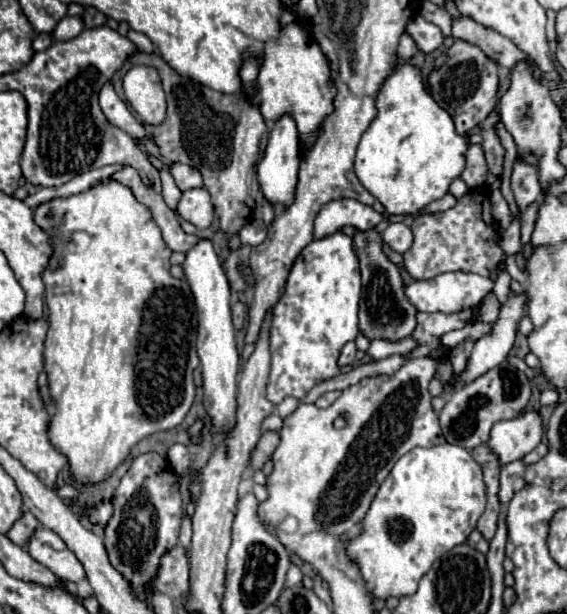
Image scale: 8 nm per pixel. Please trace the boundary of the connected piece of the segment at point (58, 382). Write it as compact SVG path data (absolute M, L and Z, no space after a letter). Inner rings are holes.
M99 180L97 184L93 184L89 190L81 192L81 194L75 194L69 198L59 196L49 202L43 202L37 208L33 208L33 220L41 228L57 230L57 236L63 238L65 244L69 246L69 254L65 254L61 258L59 266L53 268L49 264L41 274L43 284L45 284L45 302L49 308L49 332L47 332L47 340L45 340L45 370L49 374L51 396L57 402L57 412L49 422L49 438L51 438L53 446L69 458L71 474L75 476L77 482L81 482L81 484L99 482L99 480L107 478L129 456L129 450L139 440L143 440L159 430L175 428L185 420L185 416L195 400L193 370L199 366L199 358L197 358L197 350L195 350L195 338L197 338L195 300L193 300L187 280L175 280L171 276L171 272L169 272L171 270L171 264L169 264L171 250L163 242L161 230L153 222L149 208L145 208L141 202L137 202L133 192L129 192L129 188L125 188L125 184L117 184L117 180Z

